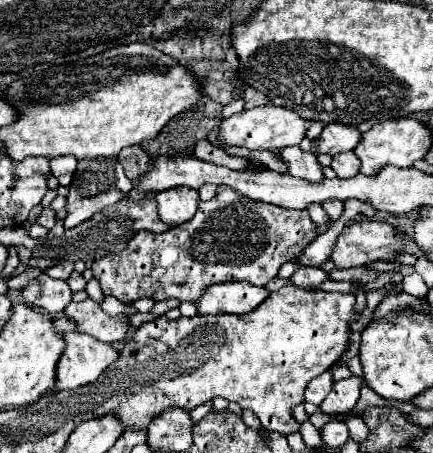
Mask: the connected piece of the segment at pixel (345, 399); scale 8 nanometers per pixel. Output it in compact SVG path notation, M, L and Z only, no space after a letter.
M355 375L349 379L343 379L343 381L335 381L331 393L319 405L319 411L325 415L351 411L359 401L361 383L363 383L363 377L355 377Z

